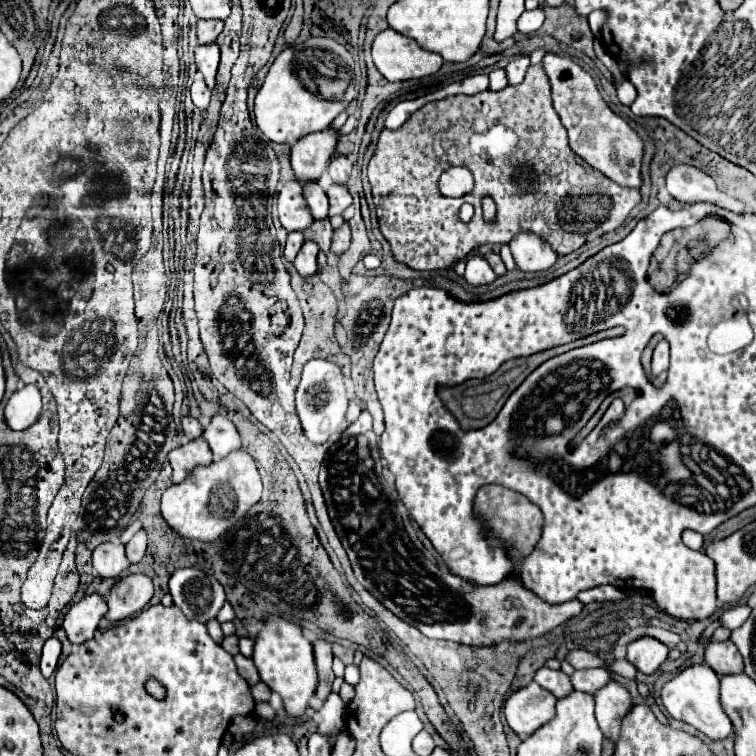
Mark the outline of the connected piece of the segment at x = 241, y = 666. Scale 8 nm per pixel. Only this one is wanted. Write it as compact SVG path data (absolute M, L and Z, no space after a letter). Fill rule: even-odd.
M241 653L235 655L235 663L237 663L237 671L239 675L249 683L249 685L257 685L259 683L259 673L257 673L257 667L251 659L243 657Z

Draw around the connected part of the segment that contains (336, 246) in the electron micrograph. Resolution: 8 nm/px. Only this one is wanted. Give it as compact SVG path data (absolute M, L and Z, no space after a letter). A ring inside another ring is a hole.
M343 223L339 229L335 229L335 231L333 231L331 251L333 251L333 253L337 253L337 255L341 255L343 251L347 251L349 243L351 243L351 229L349 229L349 225L347 225L347 223Z

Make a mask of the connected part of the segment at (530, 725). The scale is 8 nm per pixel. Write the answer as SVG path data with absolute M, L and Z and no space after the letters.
M531 681L527 687L521 687L505 701L505 719L507 725L521 737L529 737L531 731L549 723L555 717L557 699Z

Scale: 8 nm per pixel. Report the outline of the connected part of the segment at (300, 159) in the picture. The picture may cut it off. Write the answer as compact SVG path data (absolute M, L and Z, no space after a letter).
M331 129L311 133L299 139L291 149L291 167L295 171L295 179L305 183L315 183L327 171L327 161L335 153L337 133Z

